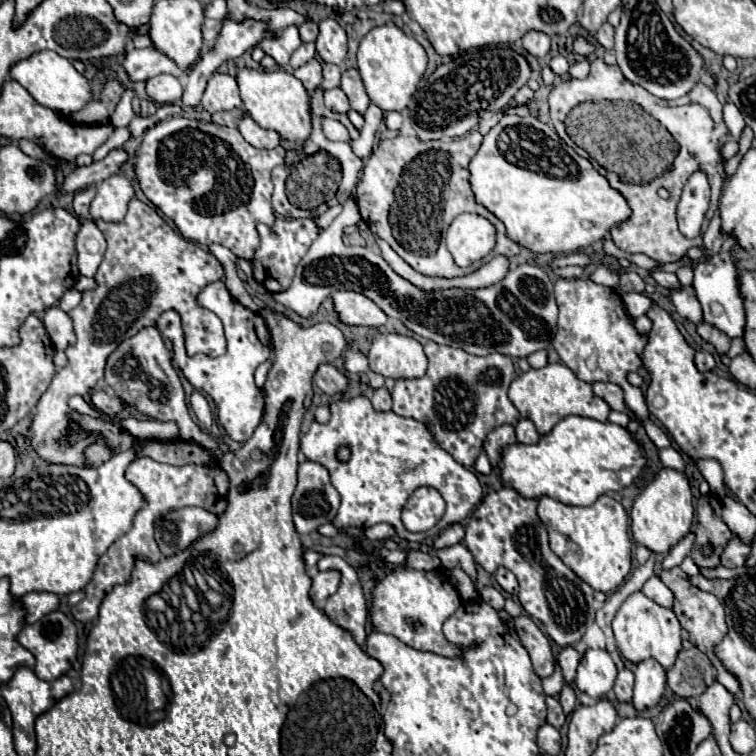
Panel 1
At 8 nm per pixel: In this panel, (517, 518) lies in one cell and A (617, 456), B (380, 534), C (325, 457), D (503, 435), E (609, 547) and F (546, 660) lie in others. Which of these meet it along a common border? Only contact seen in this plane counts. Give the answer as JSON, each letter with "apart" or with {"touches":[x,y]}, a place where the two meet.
{"A":{"touches":[519,492]},"B":"apart","C":{"touches":[474,509]},"D":"apart","E":{"touches":[556,554]},"F":{"touches":[529,615]}}

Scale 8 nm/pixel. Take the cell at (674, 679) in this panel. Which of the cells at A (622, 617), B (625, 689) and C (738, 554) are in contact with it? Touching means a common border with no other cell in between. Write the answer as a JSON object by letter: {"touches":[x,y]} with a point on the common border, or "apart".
{"A":{"touches":[675,661]},"B":"apart","C":"apart"}

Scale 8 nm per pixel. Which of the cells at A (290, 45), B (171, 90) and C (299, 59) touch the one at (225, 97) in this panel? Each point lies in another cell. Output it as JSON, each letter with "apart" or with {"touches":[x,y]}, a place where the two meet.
{"A":"apart","B":"apart","C":"apart"}

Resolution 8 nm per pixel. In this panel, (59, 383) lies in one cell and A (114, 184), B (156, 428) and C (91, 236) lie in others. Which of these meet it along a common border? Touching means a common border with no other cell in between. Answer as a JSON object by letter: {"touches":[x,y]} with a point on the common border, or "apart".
{"A":{"touches":[122,219]},"B":{"touches":[125,430]},"C":{"touches":[105,247]}}

